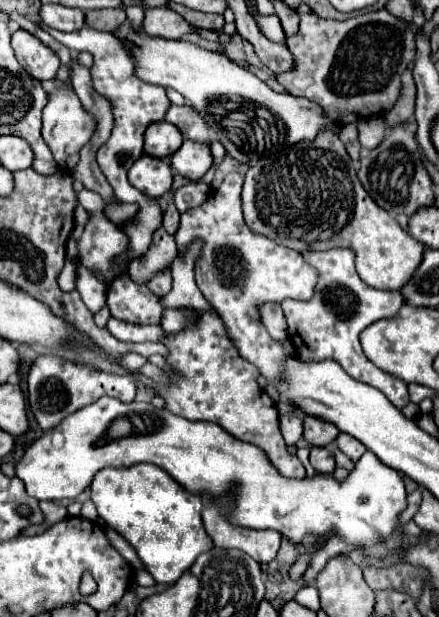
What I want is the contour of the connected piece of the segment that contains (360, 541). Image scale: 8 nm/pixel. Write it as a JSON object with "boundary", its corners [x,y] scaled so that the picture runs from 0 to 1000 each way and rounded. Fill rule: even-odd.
{"boundary":[[[230,643],[207,660],[189,660],[171,673],[157,673],[134,686],[134,692],[98,702],[75,721],[62,724],[52,744],[39,750],[39,773],[57,783],[57,796],[80,809],[139,812],[171,809],[189,793],[207,786],[207,776],[221,763],[239,757],[298,757],[308,750],[349,750],[376,760],[403,783],[412,783],[426,796],[462,806],[462,801],[501,807],[526,797],[531,823],[517,831],[519,841],[549,854],[581,857],[626,857],[663,880],[690,880],[695,867],[727,874],[736,867],[781,870],[795,883],[809,883],[809,893],[822,896],[845,916],[868,916],[886,903],[900,903],[913,890],[923,890],[923,857],[909,848],[913,828],[927,825],[927,799],[918,776],[909,767],[859,744],[845,731],[836,731],[790,770],[790,776],[768,780],[759,770],[713,770],[695,776],[645,776],[617,750],[608,750],[608,737],[590,731],[590,724],[572,724],[572,718],[544,718],[544,712],[526,712],[508,692],[494,686],[431,682],[408,673],[394,673],[380,663],[358,663],[344,653],[276,653],[271,647]]]}

